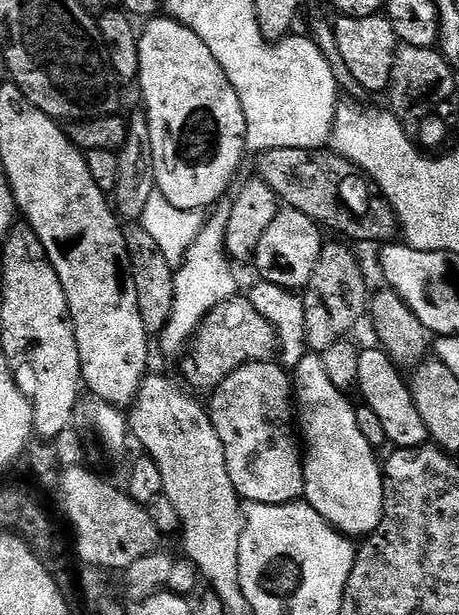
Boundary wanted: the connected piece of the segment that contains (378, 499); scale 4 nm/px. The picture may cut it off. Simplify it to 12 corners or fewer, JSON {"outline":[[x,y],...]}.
{"outline":[[318,353],[293,371],[303,498],[352,540],[381,524],[383,472]]}

